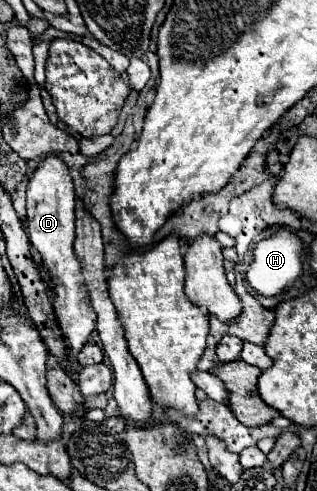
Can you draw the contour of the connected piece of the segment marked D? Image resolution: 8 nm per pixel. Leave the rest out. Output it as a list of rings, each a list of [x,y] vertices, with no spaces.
[[[45,156],[39,166],[35,168],[29,184],[27,184],[27,234],[31,246],[41,254],[43,264],[49,268],[53,282],[55,282],[55,300],[53,308],[57,312],[57,320],[61,330],[65,332],[65,342],[69,344],[69,360],[75,370],[81,366],[77,364],[75,356],[95,330],[97,316],[89,304],[87,290],[83,286],[83,274],[79,260],[73,250],[75,242],[75,188],[69,174],[67,164],[61,156]]]

